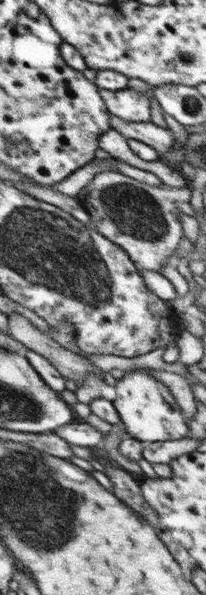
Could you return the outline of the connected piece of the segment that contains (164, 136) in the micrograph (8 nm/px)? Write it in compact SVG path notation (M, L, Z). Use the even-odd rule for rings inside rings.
M112 115L110 117L110 127L123 134L128 140L142 141L155 149L159 155L170 151L174 144L173 133L164 127L159 127L156 123L133 122L119 119Z

